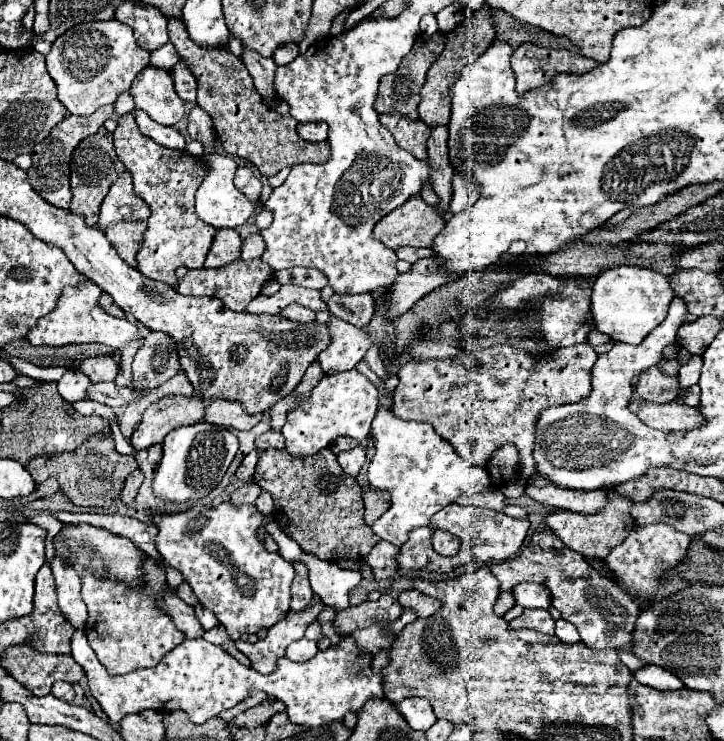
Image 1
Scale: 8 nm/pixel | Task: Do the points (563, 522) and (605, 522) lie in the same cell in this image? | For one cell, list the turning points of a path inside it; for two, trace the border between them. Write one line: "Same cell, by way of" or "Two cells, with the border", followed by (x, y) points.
Same cell, by way of (570, 517)

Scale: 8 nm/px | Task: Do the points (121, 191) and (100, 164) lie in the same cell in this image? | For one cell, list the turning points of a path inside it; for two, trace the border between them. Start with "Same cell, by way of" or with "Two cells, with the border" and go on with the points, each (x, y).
Two cells, with the border (96, 226), (97, 222), (99, 221), (100, 207), (102, 201), (104, 200), (104, 197), (106, 197), (106, 195), (110, 192), (111, 186), (127, 170)

